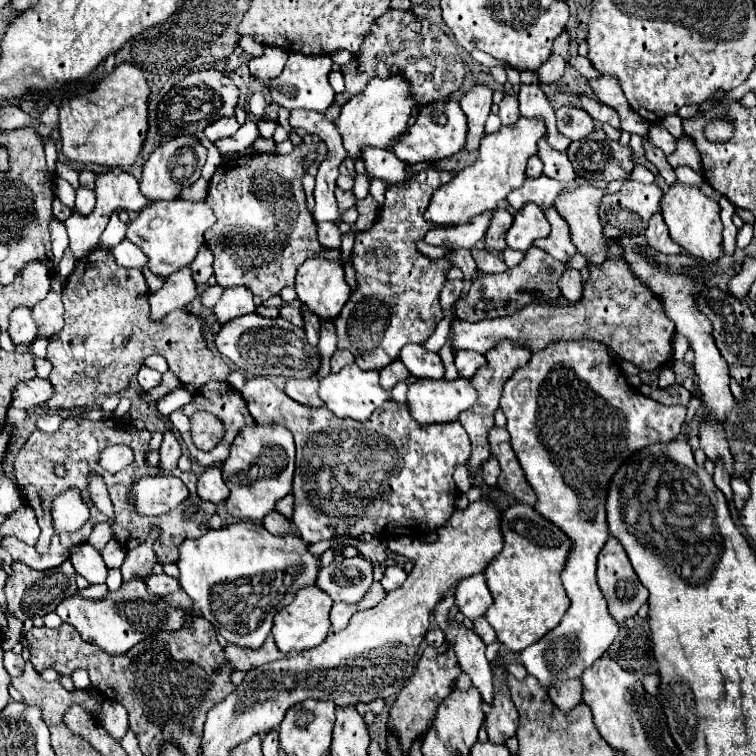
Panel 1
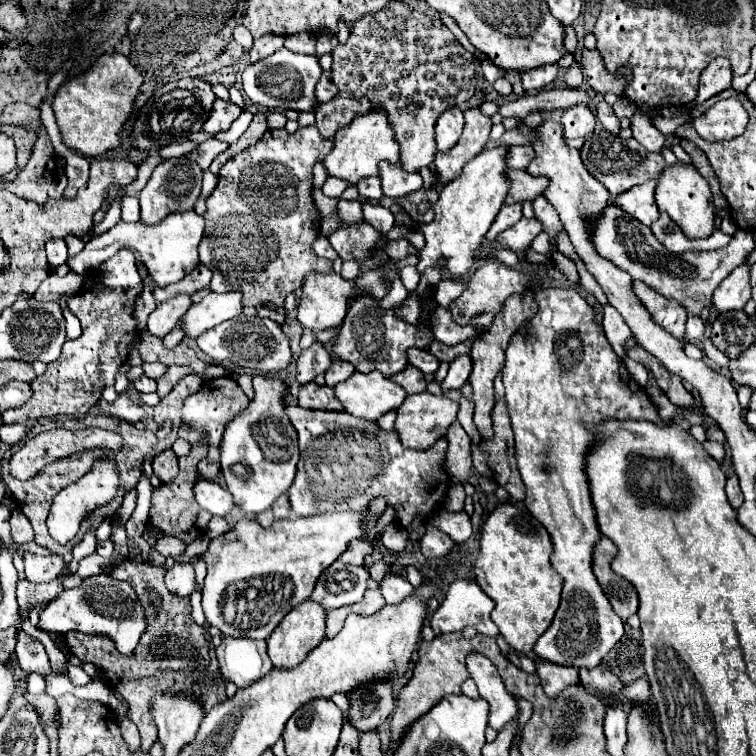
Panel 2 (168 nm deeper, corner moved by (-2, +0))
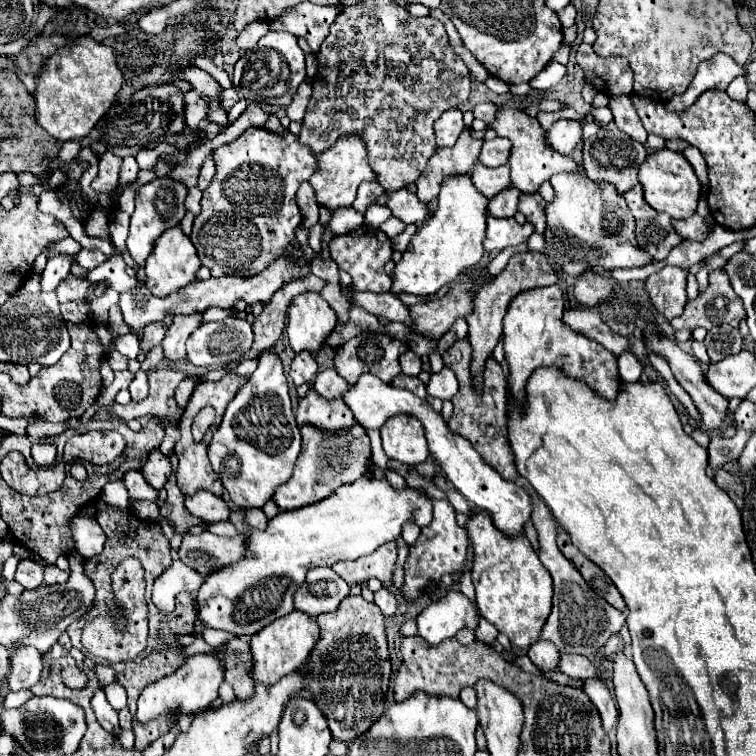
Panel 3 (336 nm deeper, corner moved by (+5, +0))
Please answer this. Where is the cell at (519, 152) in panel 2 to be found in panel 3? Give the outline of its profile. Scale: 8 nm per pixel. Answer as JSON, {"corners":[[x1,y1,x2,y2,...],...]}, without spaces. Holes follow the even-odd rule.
{"corners":[[495,138,495,140,489,140,489,142,485,140,479,162,483,166,495,168,495,166,507,164,509,156,511,156,511,142,505,140,505,138]]}

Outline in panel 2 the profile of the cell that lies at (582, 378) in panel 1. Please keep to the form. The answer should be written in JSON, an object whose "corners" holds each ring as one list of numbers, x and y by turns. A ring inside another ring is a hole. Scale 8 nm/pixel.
{"corners":[[544,288,536,292,538,312,528,322,524,332,512,336,512,344,506,348,504,364,504,388,508,412,512,418,514,438,516,438,516,460,526,484,526,508,528,512,544,524,552,536,554,552,550,556,552,568,562,576,562,602,550,624,550,628,540,636,534,646,538,658,574,666,574,668,596,668,610,648,622,638,624,622,614,614,608,598,604,596,594,572,592,572,592,550,596,540,600,540,600,530,596,526,596,514,592,510,592,500,588,492,588,482,584,474,584,458,592,446,590,426,600,424,600,420,652,420,662,424,656,406,652,404,646,390,630,378,622,360,618,360,610,342,604,336,602,326,594,320,594,310,576,290,562,288],[548,464,548,472,542,466]]}

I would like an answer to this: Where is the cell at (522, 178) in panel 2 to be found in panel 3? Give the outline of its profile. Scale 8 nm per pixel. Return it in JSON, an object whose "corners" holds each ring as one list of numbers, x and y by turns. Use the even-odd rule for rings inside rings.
{"corners":[[477,162,471,178,473,178,473,184,477,186,477,190,483,192,487,198,497,196,501,190,507,190,513,186,507,164,497,166,497,168,487,168,487,166]]}

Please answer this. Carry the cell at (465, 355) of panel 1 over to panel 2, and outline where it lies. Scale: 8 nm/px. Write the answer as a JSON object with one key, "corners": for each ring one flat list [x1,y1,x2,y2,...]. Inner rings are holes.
{"corners":[[458,356,452,364,450,364,450,370,446,374,446,378,442,380,442,390,448,392,448,390,458,390,464,386,464,382,468,380,472,372,472,360,470,356]]}

